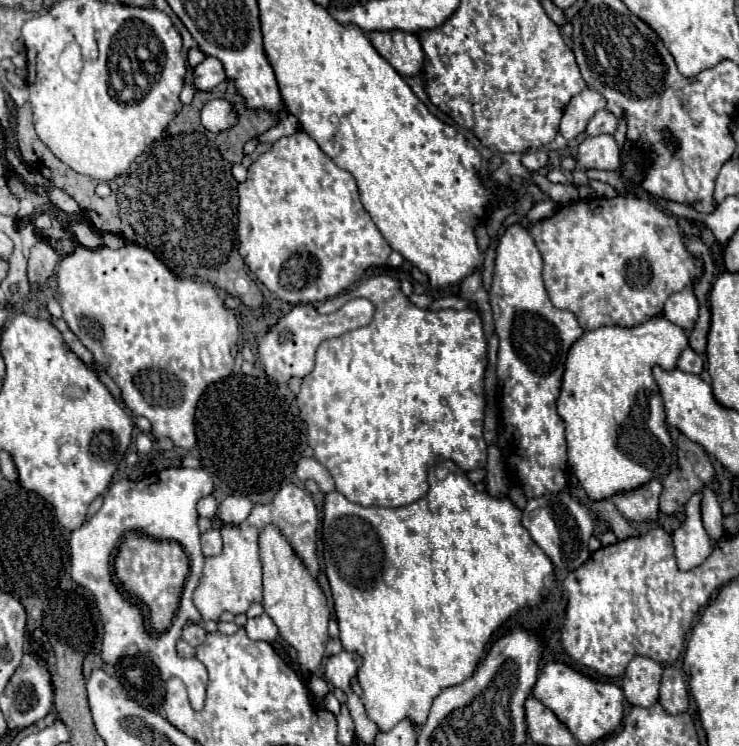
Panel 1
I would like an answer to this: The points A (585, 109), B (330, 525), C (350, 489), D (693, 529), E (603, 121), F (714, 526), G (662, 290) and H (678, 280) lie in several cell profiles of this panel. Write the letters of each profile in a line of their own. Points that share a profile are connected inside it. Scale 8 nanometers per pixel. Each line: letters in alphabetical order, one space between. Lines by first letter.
A
B
C
D
E
F
G H

